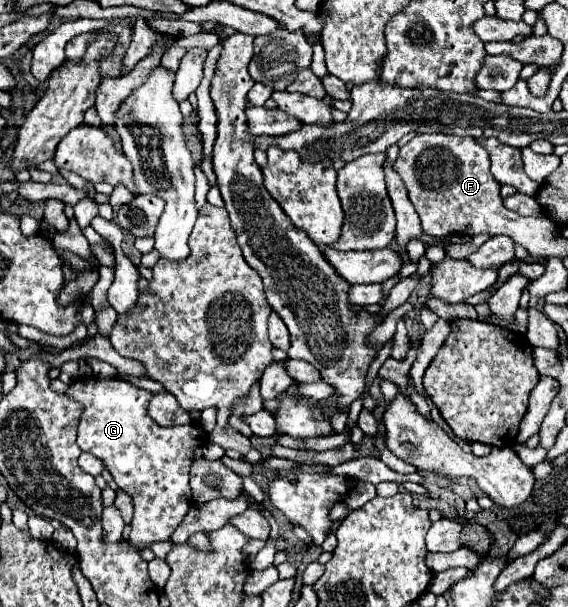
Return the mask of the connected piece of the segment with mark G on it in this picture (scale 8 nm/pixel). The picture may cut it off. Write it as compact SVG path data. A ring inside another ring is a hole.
M81 378L69 384L65 394L85 408L77 426L79 448L101 458L117 486L133 498L135 516L129 542L145 548L143 544L169 540L191 504L191 448L205 444L207 432L195 424L175 428L159 426L147 414L153 394L133 386L129 380Z

